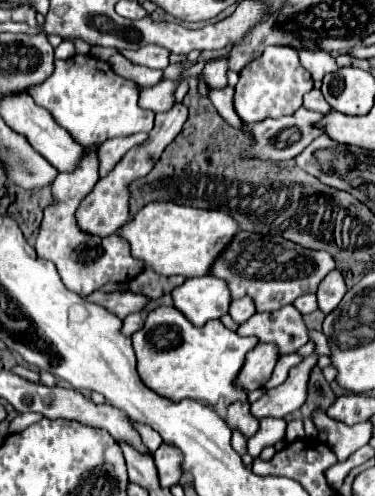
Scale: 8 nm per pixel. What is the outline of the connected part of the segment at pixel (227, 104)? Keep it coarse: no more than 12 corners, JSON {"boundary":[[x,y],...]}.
{"boundary":[[230,86],[208,88],[210,100],[228,124],[242,128],[232,106]]}

